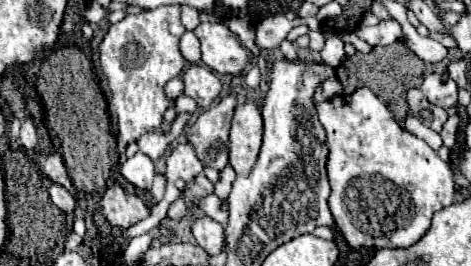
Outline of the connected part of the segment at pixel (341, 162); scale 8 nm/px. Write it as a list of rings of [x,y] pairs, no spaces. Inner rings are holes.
[[[358,87],[350,95],[336,95],[322,103],[316,103],[318,121],[326,131],[326,145],[328,145],[328,181],[332,187],[328,205],[332,217],[336,221],[338,231],[344,235],[350,247],[410,247],[422,239],[422,235],[430,229],[430,219],[436,211],[454,203],[454,179],[452,171],[446,161],[438,157],[438,153],[426,145],[420,137],[402,129],[390,109],[368,89]],[[374,205],[382,205],[382,213],[374,209]]]

